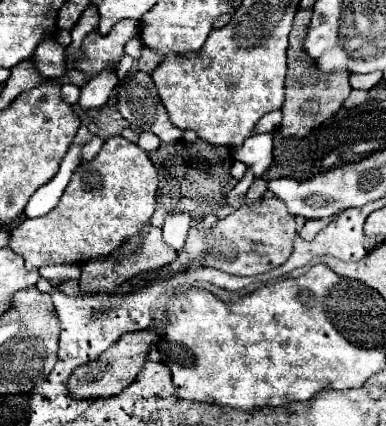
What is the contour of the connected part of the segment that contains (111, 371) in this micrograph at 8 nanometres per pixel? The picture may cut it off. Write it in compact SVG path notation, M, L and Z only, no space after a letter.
M152 328L124 334L116 344L112 344L112 348L102 352L94 362L84 364L72 372L68 380L70 396L76 400L94 400L94 398L110 398L118 394L126 386L130 386L138 376L138 372L144 368L148 360L148 348L150 344L154 344L154 340L158 340L158 334Z

